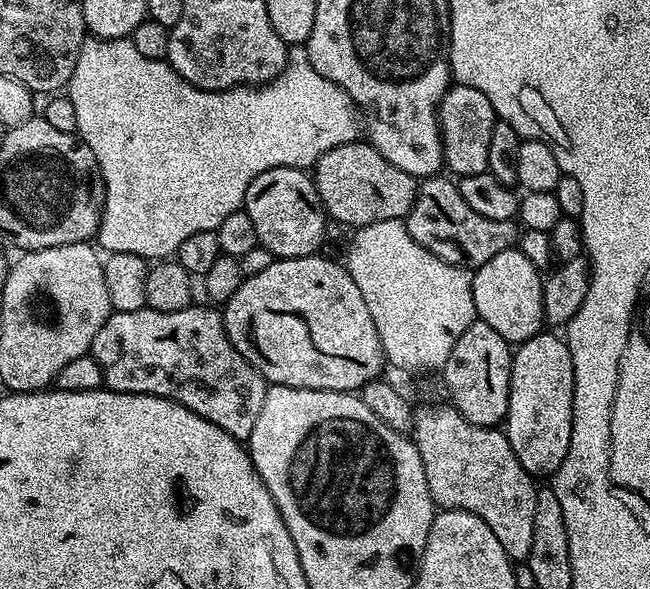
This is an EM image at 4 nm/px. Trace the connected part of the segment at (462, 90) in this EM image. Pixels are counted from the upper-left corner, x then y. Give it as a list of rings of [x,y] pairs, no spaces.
[[[458,83],[448,87],[446,94],[440,99],[440,137],[444,147],[444,162],[453,177],[488,171],[490,130],[494,130],[497,119],[494,106],[490,106],[482,90],[474,90],[474,86]]]

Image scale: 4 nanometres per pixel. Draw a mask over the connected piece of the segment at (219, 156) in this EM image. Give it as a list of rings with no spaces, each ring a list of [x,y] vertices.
[[[88,38],[80,48],[78,62],[74,66],[74,74],[66,85],[66,95],[70,98],[70,102],[74,102],[74,111],[78,113],[76,132],[80,139],[86,142],[86,146],[90,146],[90,150],[94,150],[94,158],[100,167],[100,176],[104,180],[104,213],[100,215],[98,241],[100,240],[101,245],[99,244],[99,247],[105,253],[138,254],[149,262],[159,262],[171,257],[178,250],[178,246],[182,246],[182,242],[186,242],[186,238],[190,238],[190,234],[215,232],[217,226],[222,222],[222,218],[226,218],[226,214],[234,214],[243,209],[246,190],[250,186],[250,182],[254,182],[254,178],[258,178],[258,174],[275,168],[311,169],[316,160],[322,158],[322,154],[326,154],[326,150],[334,150],[334,146],[349,144],[362,132],[362,120],[351,98],[337,84],[330,82],[330,78],[322,78],[322,74],[318,74],[318,70],[314,70],[307,51],[300,46],[293,47],[289,51],[288,64],[281,70],[280,75],[268,84],[211,92],[186,82],[186,78],[179,76],[170,67],[167,60],[142,58],[142,54],[138,54],[138,50],[130,38],[123,40]]]

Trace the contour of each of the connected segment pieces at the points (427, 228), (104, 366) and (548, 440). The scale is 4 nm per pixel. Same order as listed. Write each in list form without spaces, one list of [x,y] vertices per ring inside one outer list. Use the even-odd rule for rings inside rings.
[[[444,174],[419,181],[414,206],[408,211],[406,223],[410,238],[414,238],[418,246],[465,270],[478,269],[490,262],[494,254],[502,254],[517,247],[521,234],[516,220],[482,218],[482,214],[478,214],[462,199],[457,181]]]
[[[147,306],[142,310],[113,312],[102,330],[98,330],[90,355],[104,375],[103,387],[126,394],[170,398],[186,406],[194,414],[206,418],[206,422],[222,426],[222,430],[226,430],[226,434],[230,434],[235,440],[247,441],[248,435],[254,430],[254,422],[258,422],[258,414],[262,414],[262,402],[269,385],[260,371],[246,358],[242,358],[242,354],[238,354],[238,350],[230,342],[224,329],[223,315],[212,306],[196,307],[189,306],[174,313],[163,313],[162,310]]]
[[[540,331],[534,338],[515,345],[512,353],[506,431],[514,454],[518,454],[518,462],[534,478],[551,477],[558,470],[562,458],[566,458],[566,450],[570,450],[574,414],[574,362],[567,339],[560,337],[559,340],[552,332],[555,331]]]

